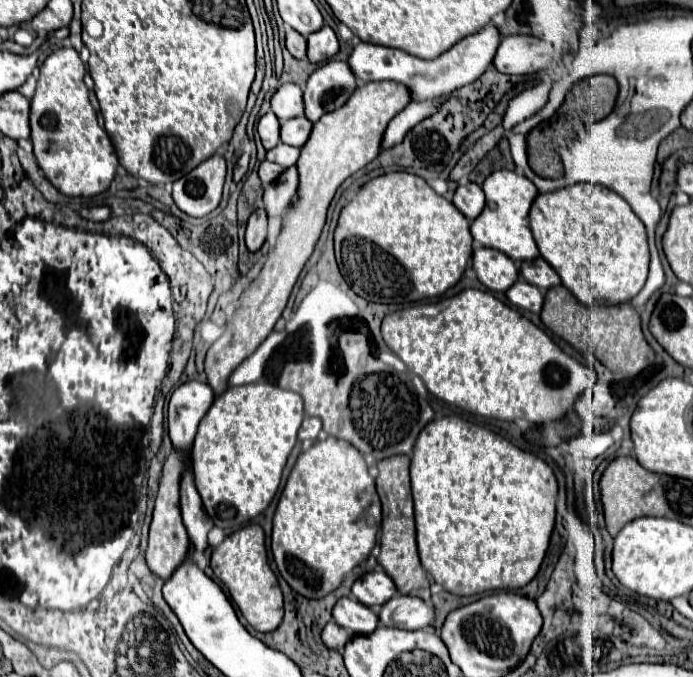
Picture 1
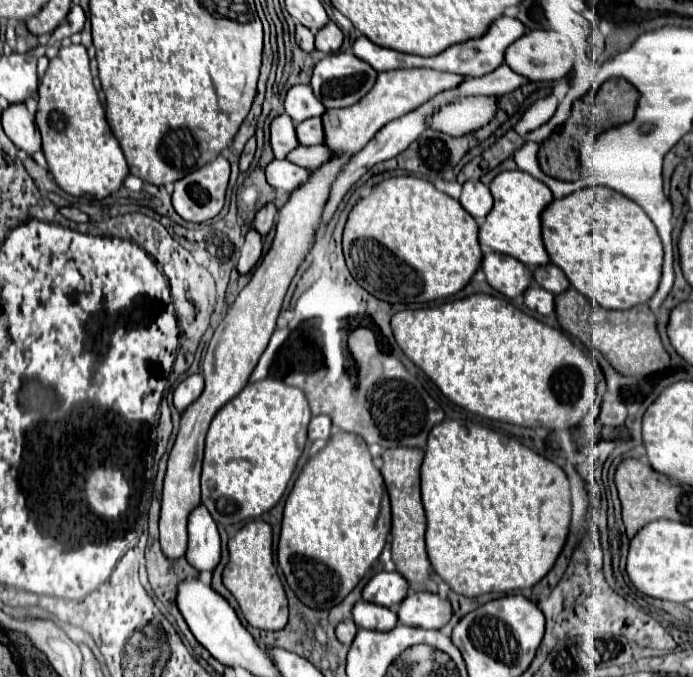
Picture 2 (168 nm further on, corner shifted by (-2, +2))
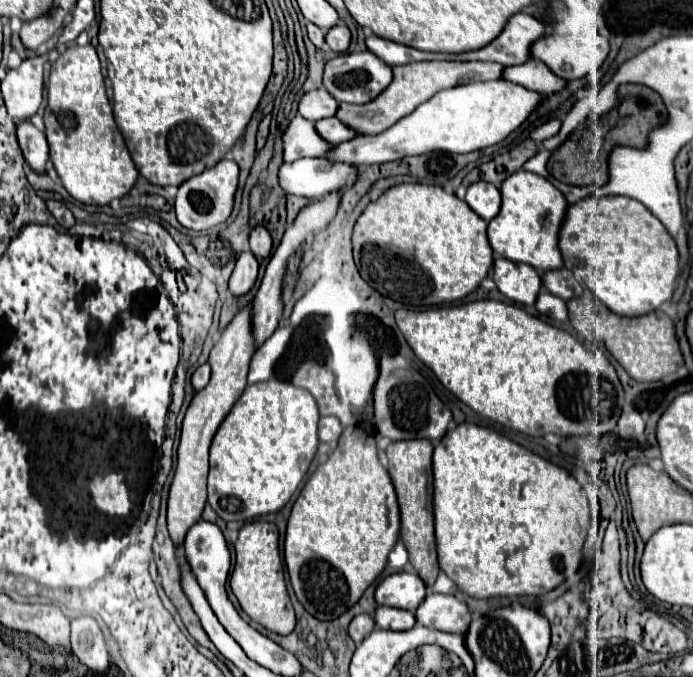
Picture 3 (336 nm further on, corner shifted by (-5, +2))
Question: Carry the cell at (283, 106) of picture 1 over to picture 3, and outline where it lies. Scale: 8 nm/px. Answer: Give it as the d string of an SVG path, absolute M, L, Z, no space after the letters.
M325 88L307 92L299 102L299 114L311 122L335 116L337 108L339 108L337 100L333 100L333 96L329 96L329 92L325 92Z

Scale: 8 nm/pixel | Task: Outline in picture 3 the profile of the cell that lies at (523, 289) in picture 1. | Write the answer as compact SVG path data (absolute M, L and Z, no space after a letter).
M541 292L537 298L537 310L553 320L567 320L567 304L565 300L549 294L549 292Z

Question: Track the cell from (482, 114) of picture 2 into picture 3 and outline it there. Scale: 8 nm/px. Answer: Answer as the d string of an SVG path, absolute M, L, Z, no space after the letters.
M509 80L473 82L457 88L441 90L431 100L423 102L415 112L401 118L397 124L377 136L357 136L335 146L327 158L333 162L347 162L355 166L371 166L401 160L405 156L419 156L433 150L467 154L505 140L517 130L545 100L545 94L527 90Z

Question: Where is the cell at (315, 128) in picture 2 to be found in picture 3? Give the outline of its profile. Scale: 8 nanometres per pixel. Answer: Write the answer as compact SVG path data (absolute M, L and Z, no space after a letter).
M337 118L319 120L315 126L317 126L317 132L331 144L341 144L345 140L351 140L351 138L359 136L359 132L353 134L353 128L341 124L341 120L337 120Z

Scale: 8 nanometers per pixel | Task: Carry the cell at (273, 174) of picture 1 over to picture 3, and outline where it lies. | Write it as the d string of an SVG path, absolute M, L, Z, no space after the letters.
M301 158L283 164L279 170L279 184L285 194L295 194L319 200L331 192L351 188L359 178L359 166L331 162L327 158Z

